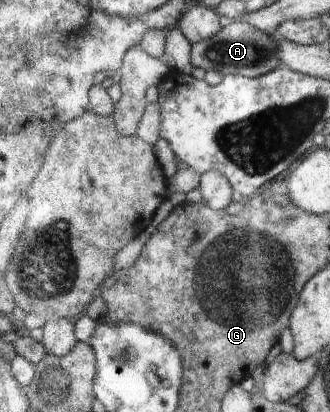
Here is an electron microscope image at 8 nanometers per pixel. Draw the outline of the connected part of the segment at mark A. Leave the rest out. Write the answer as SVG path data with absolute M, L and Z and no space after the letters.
M245 20L235 21L233 24L221 27L217 34L192 44L190 61L195 68L201 67L206 71L216 70L223 76L241 75L256 79L280 67L277 46L271 36L261 32L251 23Z

